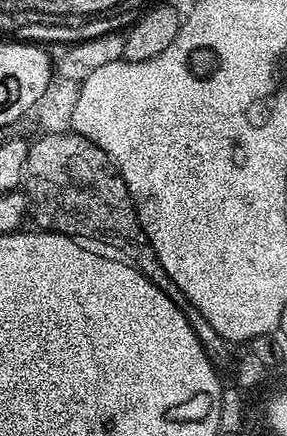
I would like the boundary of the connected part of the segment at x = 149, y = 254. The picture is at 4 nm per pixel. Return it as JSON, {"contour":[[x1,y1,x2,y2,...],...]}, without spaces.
{"contour":[[42,133,40,137,41,139,37,143,34,141,30,145,27,152,23,183,23,193,27,199,28,209,31,211,31,218,37,221,34,223,40,229,51,230,55,234,68,234,69,237,78,240,102,238,107,245,118,246,122,250,120,253,134,268,143,272,143,276,147,276,147,280,151,280,151,284,155,284,160,290,167,292,167,296,171,296,171,300,181,309,183,316,187,316,195,336,199,336,199,344,204,348,205,355,213,361,214,366,224,368,229,362,230,343,226,342,223,336,219,336,219,332,215,332,215,328,211,328,211,324,207,324,207,316,203,316,203,312,199,312,199,308,195,308,195,304,191,304,189,297,183,292,179,292,175,280,171,280,171,276,167,276,167,271,163,269,159,256,155,256,155,248,151,244,151,240,147,240,147,236,143,232,141,222,137,218,137,210,133,207,133,197,129,195,129,189,121,173,117,171,117,165,94,142,87,141,81,134]]}

